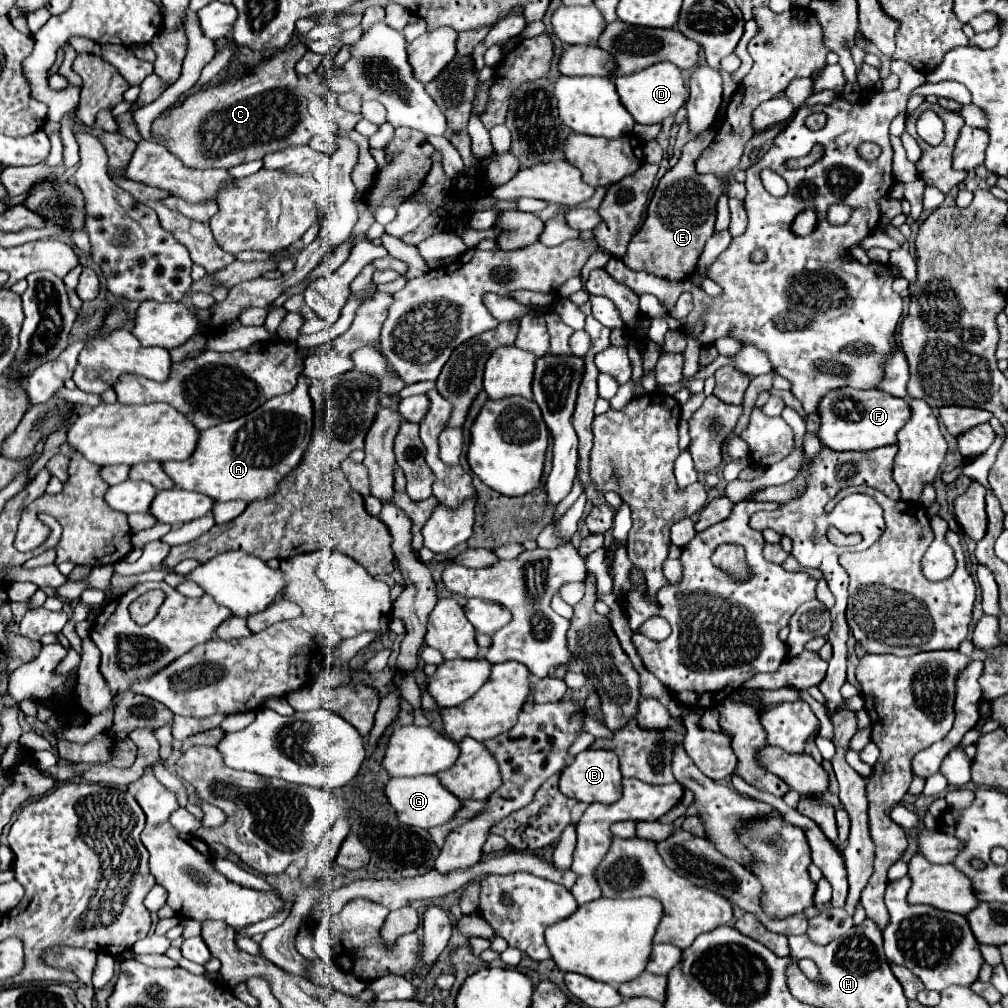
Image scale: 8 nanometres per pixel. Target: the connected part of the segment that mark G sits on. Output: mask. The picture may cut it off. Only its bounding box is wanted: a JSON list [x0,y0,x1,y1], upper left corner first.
[385,776,461,830]

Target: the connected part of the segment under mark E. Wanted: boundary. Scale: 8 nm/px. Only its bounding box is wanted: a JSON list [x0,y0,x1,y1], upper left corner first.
[623,130,723,280]

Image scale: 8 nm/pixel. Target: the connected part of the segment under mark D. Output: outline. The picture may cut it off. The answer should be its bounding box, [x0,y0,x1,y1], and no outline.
[615,62,689,124]

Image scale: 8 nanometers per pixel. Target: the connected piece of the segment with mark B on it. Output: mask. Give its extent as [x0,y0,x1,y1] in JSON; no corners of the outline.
[559,750,621,804]

